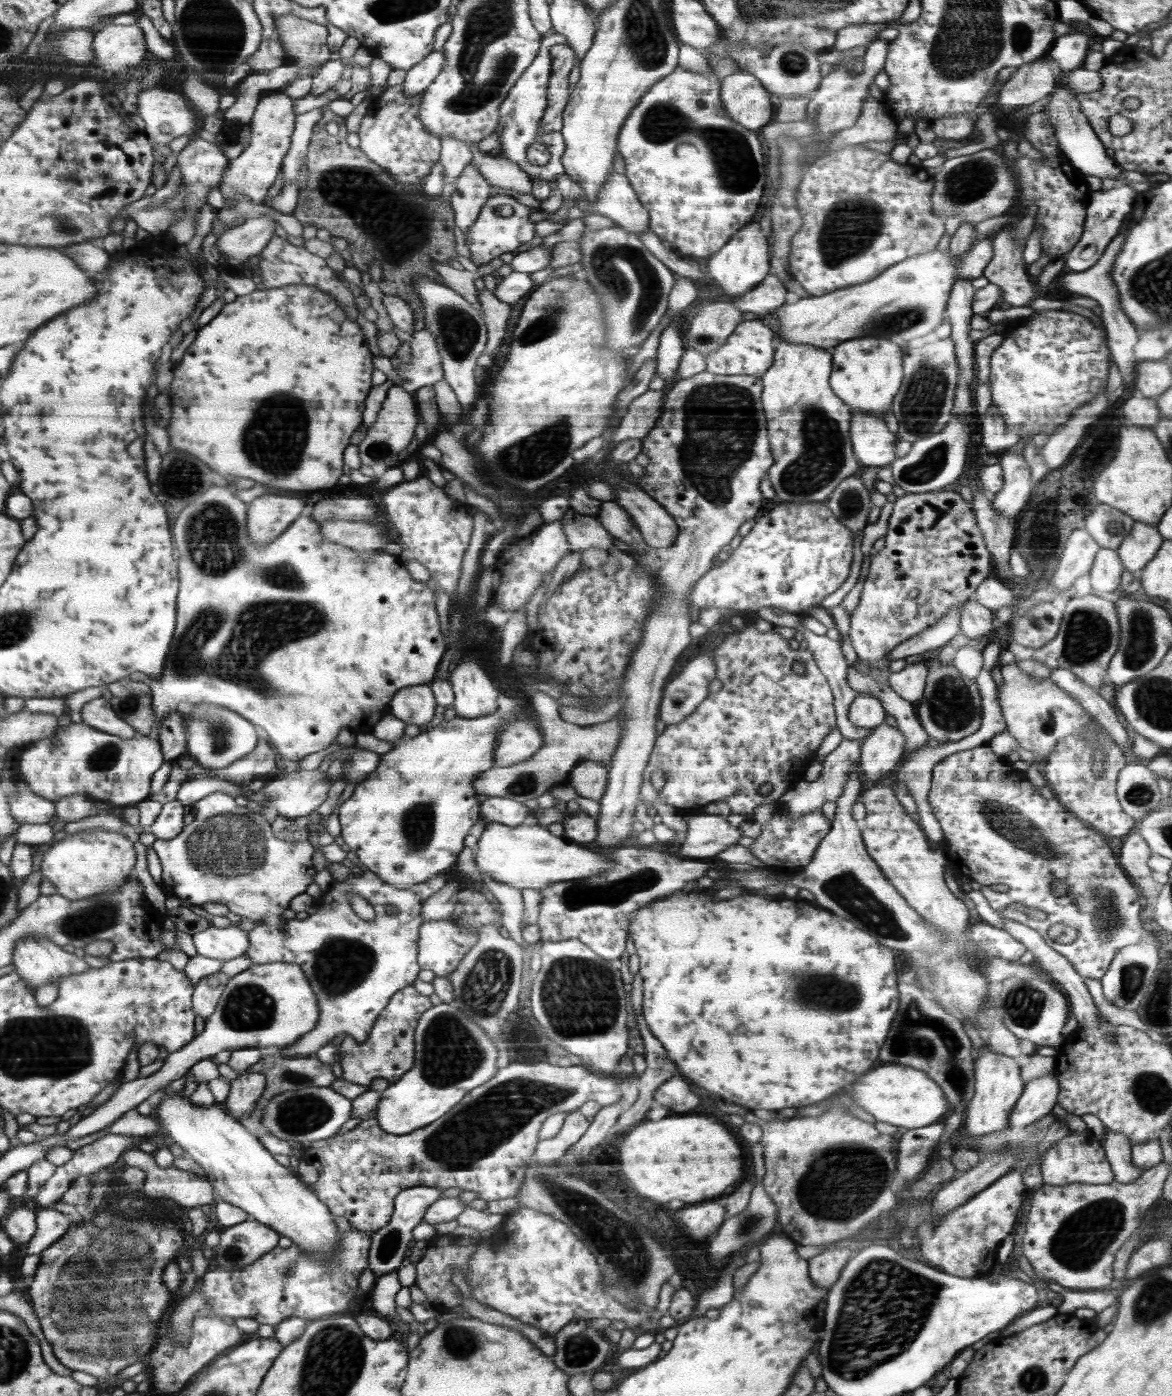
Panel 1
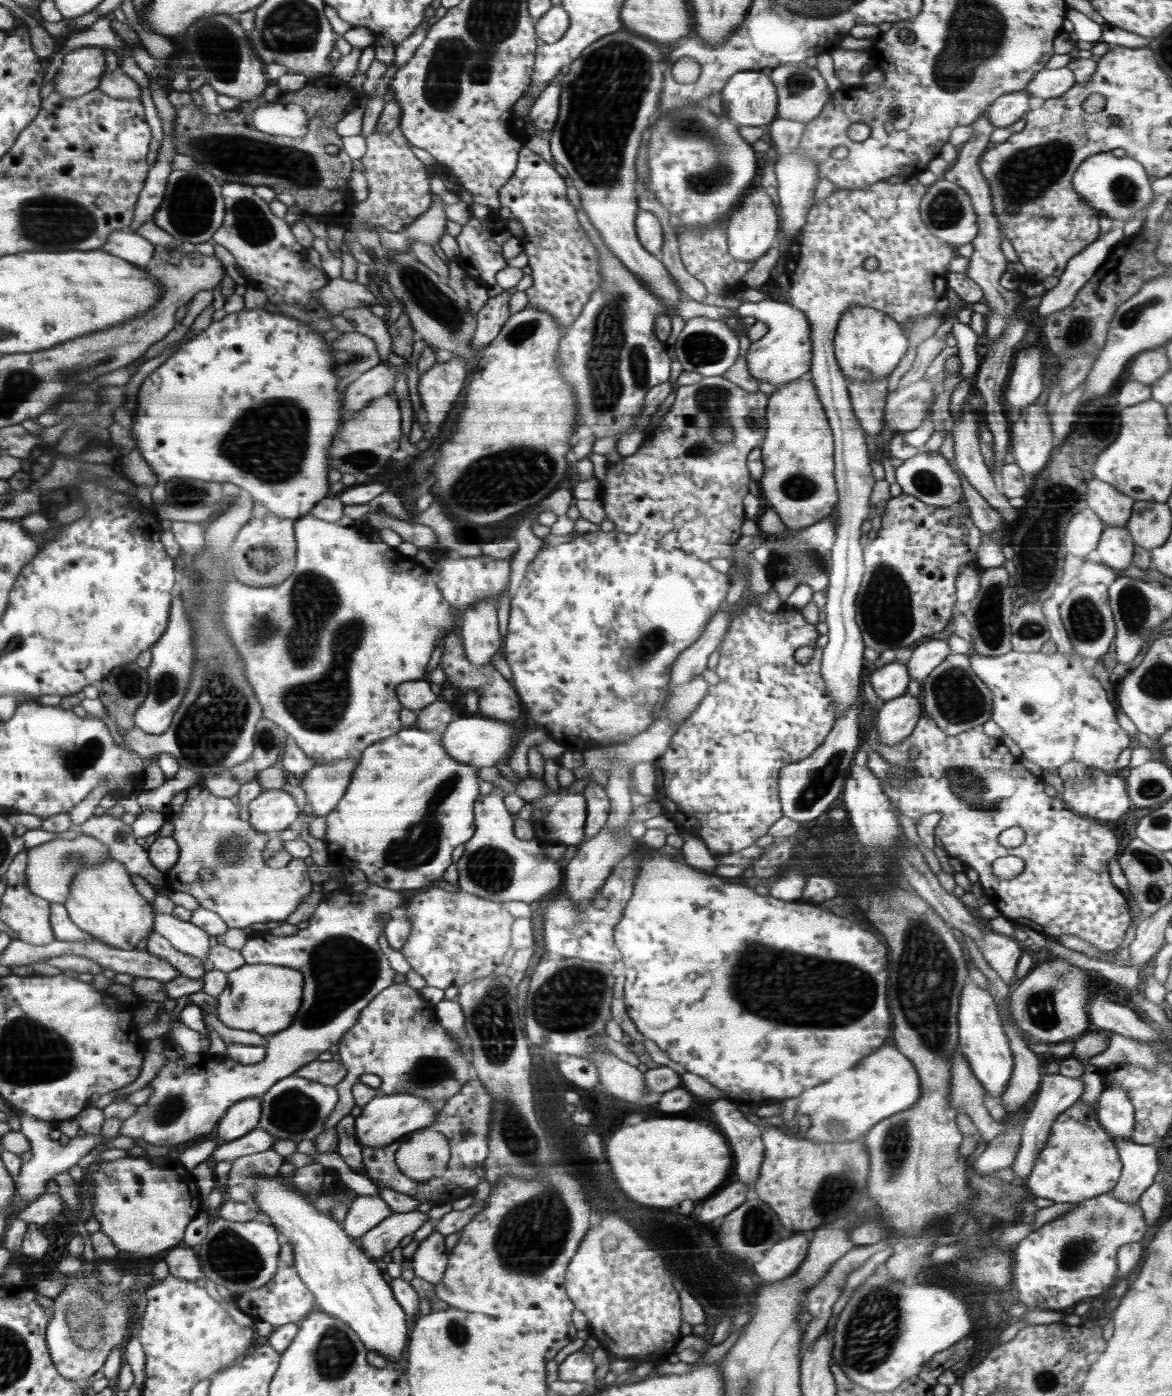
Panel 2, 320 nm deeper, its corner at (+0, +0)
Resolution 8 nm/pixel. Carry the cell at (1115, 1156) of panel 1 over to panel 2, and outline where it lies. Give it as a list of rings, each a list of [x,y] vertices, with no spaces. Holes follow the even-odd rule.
[[[1108,1081],[1096,1104],[1097,1117],[1104,1130],[1128,1139],[1135,1125],[1135,1108],[1127,1090]]]

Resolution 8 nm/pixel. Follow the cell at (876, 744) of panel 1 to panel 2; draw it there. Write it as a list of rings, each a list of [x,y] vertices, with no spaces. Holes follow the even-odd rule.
[[[906,692],[898,698],[887,700],[876,716],[879,741],[886,746],[897,745],[910,736],[923,714],[921,697]]]

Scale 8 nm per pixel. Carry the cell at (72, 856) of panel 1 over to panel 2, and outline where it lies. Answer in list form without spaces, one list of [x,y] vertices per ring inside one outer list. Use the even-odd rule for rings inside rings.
[[[107,858],[101,864],[84,869],[76,874],[69,890],[68,899],[64,903],[69,917],[78,928],[100,943],[130,951],[140,940],[148,940],[154,926],[154,914],[150,904],[144,900],[144,895],[138,894],[129,870],[121,862]]]

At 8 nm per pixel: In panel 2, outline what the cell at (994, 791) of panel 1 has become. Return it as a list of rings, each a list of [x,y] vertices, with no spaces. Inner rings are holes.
[[[923,714],[914,730],[897,745],[886,746],[879,741],[876,730],[876,717],[871,721],[873,727],[868,734],[866,744],[881,754],[890,764],[911,766],[915,775],[901,787],[882,783],[886,796],[903,815],[915,822],[925,814],[938,813],[939,821],[934,827],[934,836],[950,857],[960,858],[967,867],[978,872],[979,884],[988,903],[994,905],[1001,915],[1011,919],[1017,925],[1027,926],[1043,936],[1057,938],[1064,934],[1078,936],[1080,940],[1092,944],[1100,952],[1116,950],[1125,937],[1126,929],[1131,924],[1131,914],[1126,898],[1112,884],[1108,861],[1118,856],[1118,840],[1111,829],[1103,822],[1078,815],[1068,809],[1060,797],[1052,797],[1044,792],[1045,782],[1025,769],[1021,759],[1010,754],[1001,739],[990,737],[983,731],[982,725],[972,730],[948,736],[928,716]],[[916,746],[920,750],[917,759],[910,759],[908,750]],[[984,770],[1002,770],[1000,774],[972,774]],[[996,782],[1006,782],[1006,794],[1000,800],[990,800],[990,790],[996,790]],[[1011,826],[1020,826],[1026,834],[1024,842],[1015,848],[1006,848],[998,843],[998,835]],[[1003,856],[1017,856],[1024,861],[1024,871],[1010,880],[1000,880],[992,874],[992,863]]]

